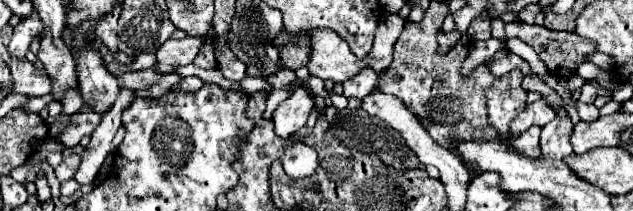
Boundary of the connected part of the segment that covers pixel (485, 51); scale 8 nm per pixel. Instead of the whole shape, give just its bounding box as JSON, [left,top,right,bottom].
[459,38,503,76]

